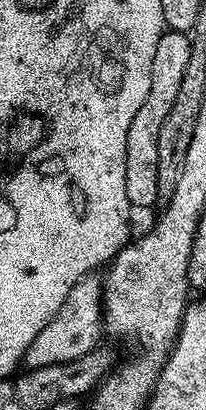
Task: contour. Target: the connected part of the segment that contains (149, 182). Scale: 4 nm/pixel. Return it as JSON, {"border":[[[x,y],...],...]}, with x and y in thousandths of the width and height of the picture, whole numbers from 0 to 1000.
{"border":[[[806,73],[757,107],[757,129],[738,139],[738,207],[699,256],[641,285],[641,307],[621,315],[621,373],[602,402],[602,461],[621,471],[636,507],[728,505],[772,493],[767,441],[757,437],[757,334],[777,334],[777,305],[796,285],[835,268],[854,249],[854,227],[874,220],[874,195],[893,190],[893,168],[922,137],[922,85],[898,76]]]}

